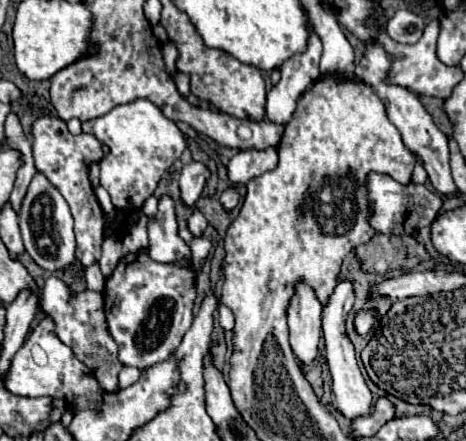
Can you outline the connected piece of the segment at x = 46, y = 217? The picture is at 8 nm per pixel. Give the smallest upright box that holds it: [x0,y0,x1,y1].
[19,173,75,271]

